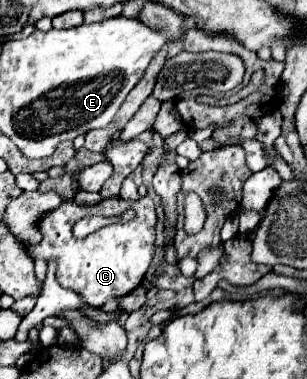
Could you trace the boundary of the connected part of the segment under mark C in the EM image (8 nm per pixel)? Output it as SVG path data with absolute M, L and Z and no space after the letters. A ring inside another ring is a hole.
M120 196L100 200L94 206L78 206L72 200L66 200L56 210L46 212L36 226L42 232L40 244L24 246L32 260L54 260L56 262L56 280L74 292L78 292L90 306L102 306L108 298L120 298L132 292L144 278L150 260L154 256L154 238L156 238L156 204L152 196L140 198L136 202L126 202ZM132 208L136 212L134 222L110 224L90 236L76 240L72 236L74 224L84 216L118 216L124 210Z

